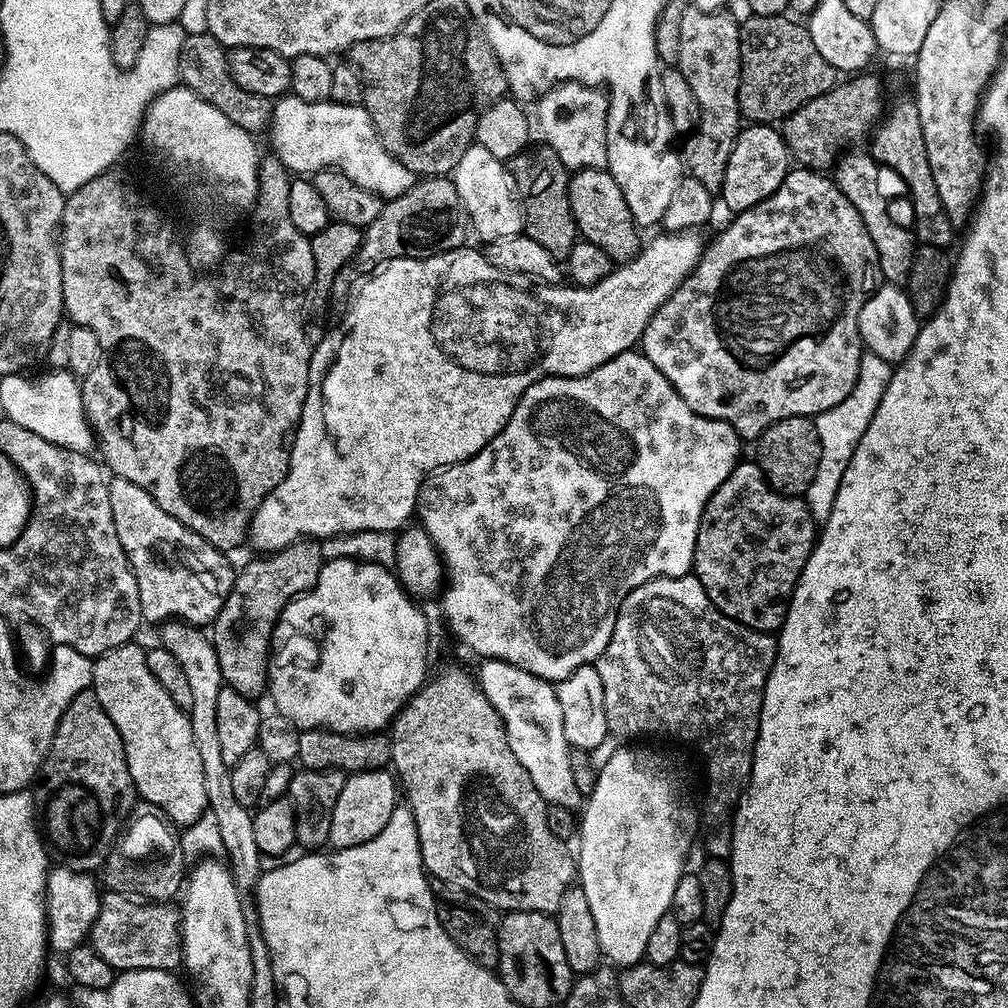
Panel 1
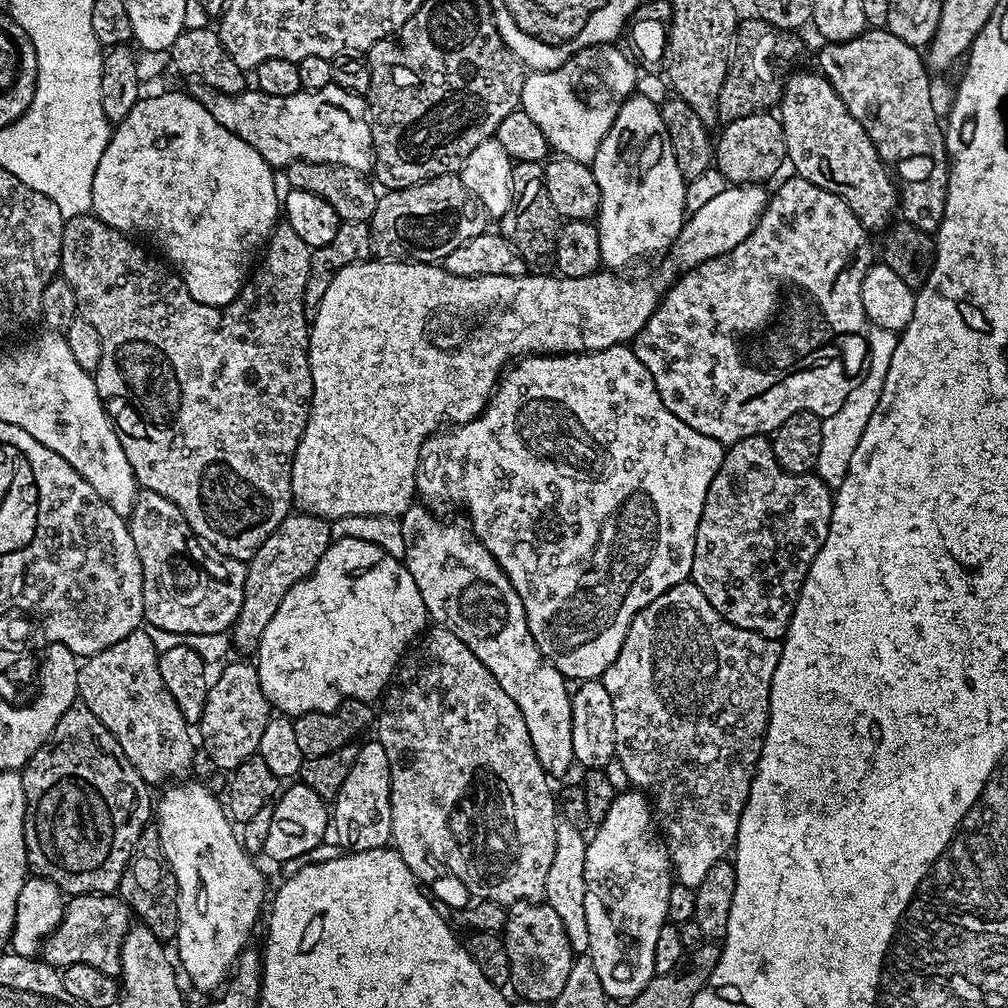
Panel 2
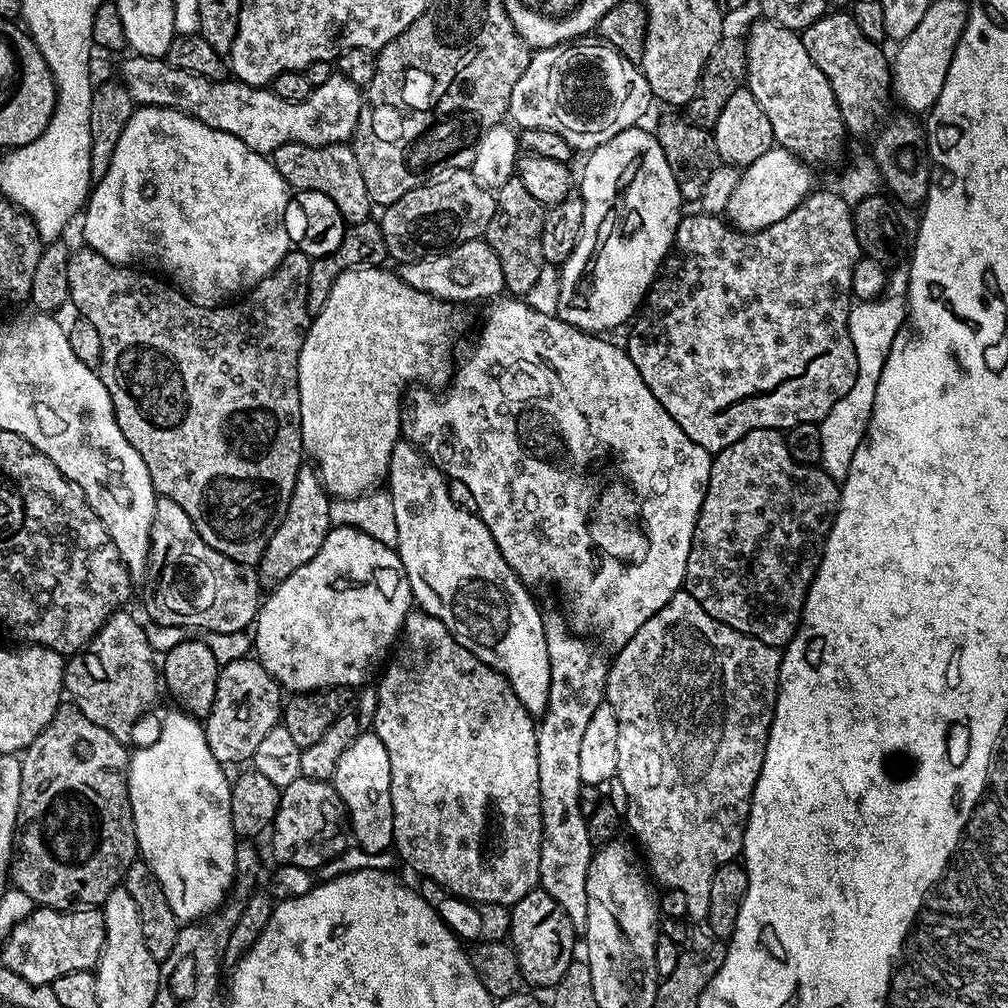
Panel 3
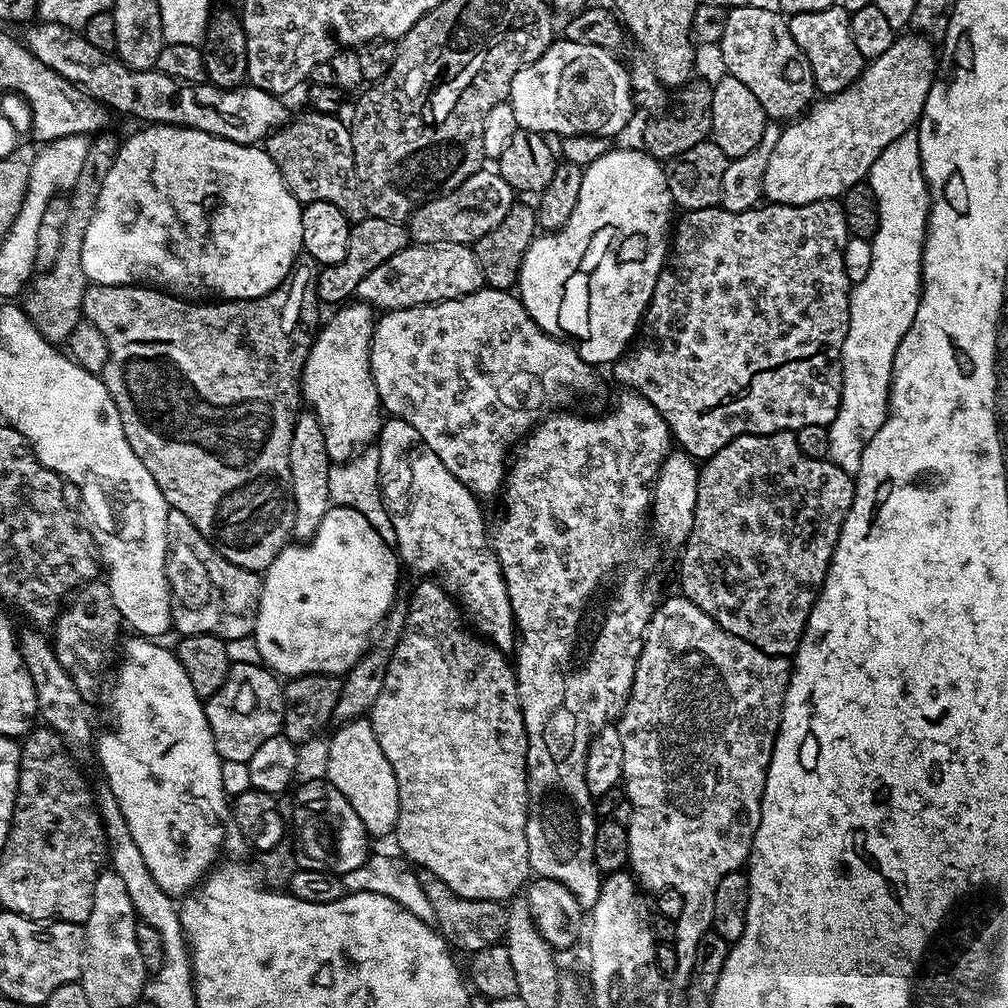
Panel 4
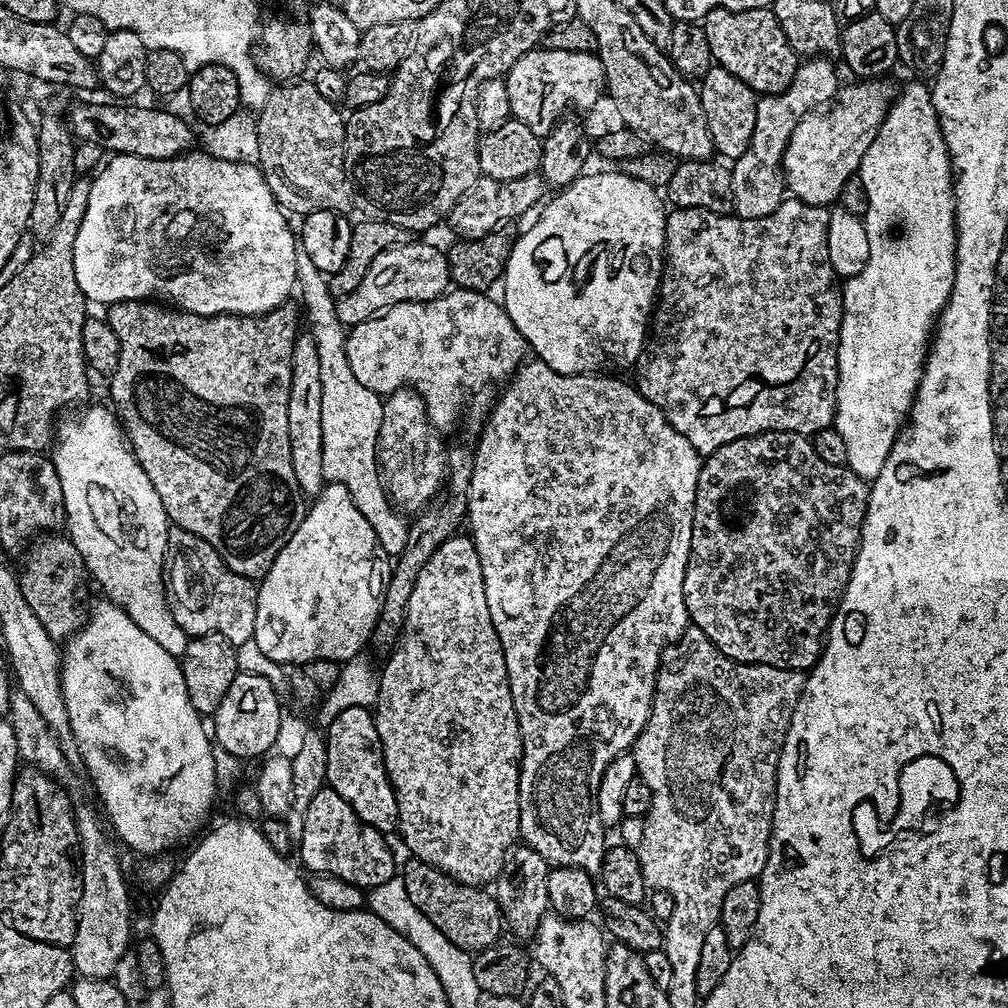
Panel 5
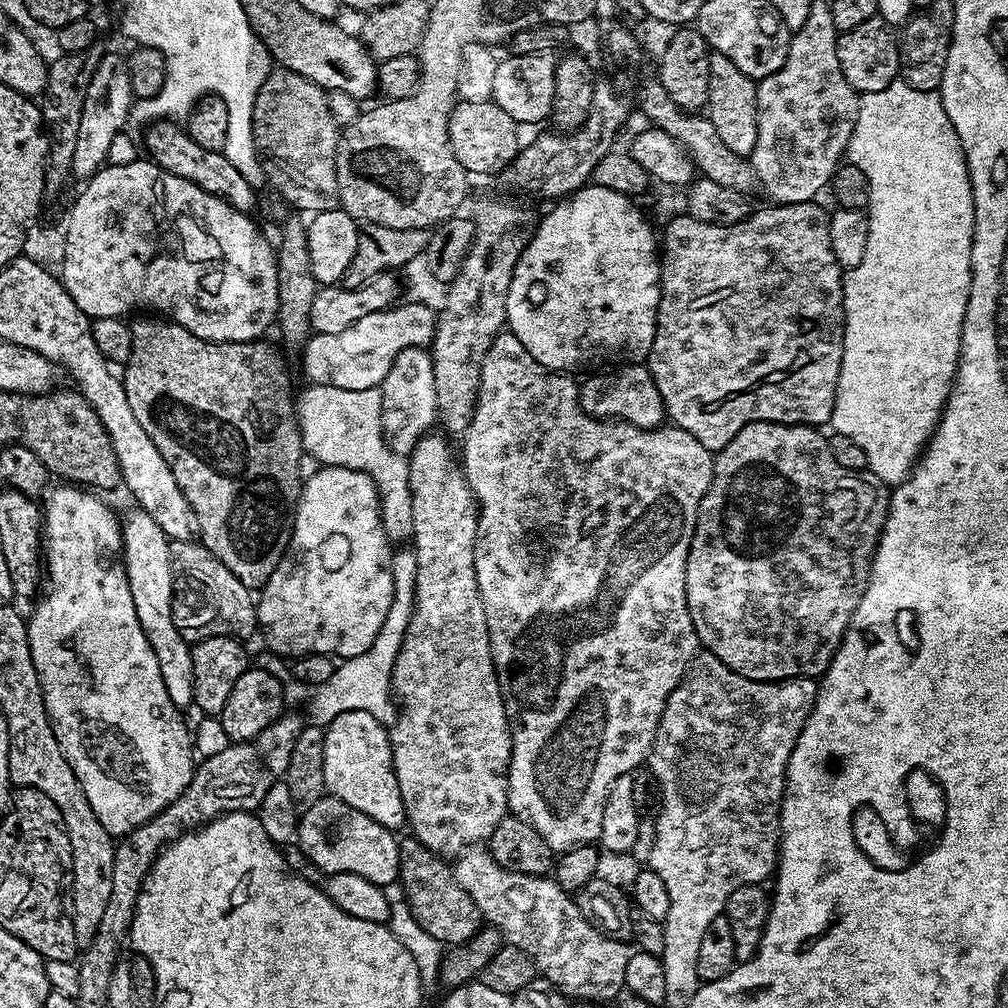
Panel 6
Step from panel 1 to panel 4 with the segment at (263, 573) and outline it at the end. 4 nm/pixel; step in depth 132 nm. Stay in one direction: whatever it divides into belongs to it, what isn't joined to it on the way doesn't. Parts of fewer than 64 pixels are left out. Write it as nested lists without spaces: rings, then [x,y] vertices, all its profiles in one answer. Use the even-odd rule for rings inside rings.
[[[304,410],[297,415],[294,422],[294,438],[290,438],[290,478],[294,494],[294,526],[292,536],[297,541],[307,542],[315,534],[322,518],[326,518],[332,504],[328,470],[330,461],[326,454],[326,434],[322,434],[322,426],[316,413]]]

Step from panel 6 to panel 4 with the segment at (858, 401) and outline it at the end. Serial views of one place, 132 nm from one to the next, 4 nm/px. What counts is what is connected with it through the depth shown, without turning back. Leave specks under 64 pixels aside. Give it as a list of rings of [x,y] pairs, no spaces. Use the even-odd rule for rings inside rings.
[[[915,131],[902,134],[898,138],[894,138],[894,142],[890,142],[890,146],[886,146],[886,150],[882,150],[882,154],[878,154],[878,158],[874,158],[874,166],[870,166],[866,177],[866,183],[872,189],[872,197],[876,199],[876,209],[878,210],[878,226],[876,232],[870,238],[872,241],[872,257],[870,258],[870,271],[867,272],[866,278],[862,278],[862,282],[858,282],[851,289],[848,297],[848,309],[850,310],[850,322],[846,330],[846,338],[844,345],[840,351],[840,369],[842,370],[842,394],[840,395],[840,409],[834,418],[832,424],[827,425],[829,434],[829,452],[827,459],[836,464],[843,472],[854,474],[862,466],[862,458],[864,457],[864,448],[870,442],[870,438],[874,438],[874,434],[880,432],[882,422],[886,422],[888,417],[888,401],[890,399],[890,389],[892,387],[892,377],[896,367],[896,351],[902,342],[902,338],[906,334],[906,330],[912,328],[914,322],[914,314],[920,311],[920,259],[924,253],[924,235],[928,232],[928,183],[924,180],[924,171],[922,170],[922,162],[920,161],[920,138]]]

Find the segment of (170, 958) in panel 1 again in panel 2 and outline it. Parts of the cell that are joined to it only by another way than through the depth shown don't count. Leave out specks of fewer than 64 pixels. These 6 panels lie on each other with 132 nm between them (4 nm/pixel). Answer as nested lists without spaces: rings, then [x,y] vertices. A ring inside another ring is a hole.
[[[89,894],[71,897],[64,905],[64,916],[59,926],[42,945],[42,959],[45,964],[63,970],[71,964],[85,964],[102,970],[102,974],[119,977],[120,951],[127,934],[130,909],[119,895]]]

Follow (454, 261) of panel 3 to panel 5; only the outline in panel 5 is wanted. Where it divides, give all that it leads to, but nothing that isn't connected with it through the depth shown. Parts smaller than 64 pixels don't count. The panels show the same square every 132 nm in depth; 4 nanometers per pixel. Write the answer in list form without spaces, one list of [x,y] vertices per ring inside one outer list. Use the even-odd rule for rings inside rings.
[[[403,244],[380,252],[374,262],[370,262],[370,270],[366,270],[366,278],[358,282],[358,290],[350,290],[350,294],[339,297],[336,301],[336,313],[345,326],[361,324],[373,316],[387,312],[395,304],[433,300],[449,291],[452,269],[448,266],[448,257],[439,252],[432,244]]]

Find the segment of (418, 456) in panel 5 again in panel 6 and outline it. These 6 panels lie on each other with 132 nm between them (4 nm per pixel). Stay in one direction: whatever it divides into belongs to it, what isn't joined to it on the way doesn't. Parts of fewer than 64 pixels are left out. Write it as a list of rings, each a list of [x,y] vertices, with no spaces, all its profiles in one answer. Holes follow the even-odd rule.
[[[424,348],[402,350],[402,354],[394,358],[390,374],[386,374],[379,389],[382,394],[380,425],[384,431],[384,440],[390,446],[390,450],[394,450],[399,456],[407,457],[413,446],[423,436],[429,435],[437,423],[431,351]]]

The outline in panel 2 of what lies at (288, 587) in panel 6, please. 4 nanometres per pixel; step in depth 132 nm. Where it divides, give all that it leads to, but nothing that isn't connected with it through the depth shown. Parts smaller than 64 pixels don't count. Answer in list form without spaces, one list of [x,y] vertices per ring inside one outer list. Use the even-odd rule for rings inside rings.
[[[359,538],[333,540],[331,546],[326,550],[326,554],[322,554],[315,570],[302,582],[293,586],[286,594],[286,598],[282,598],[282,606],[278,606],[274,618],[270,618],[270,626],[266,626],[266,630],[262,634],[262,642],[254,653],[254,663],[258,682],[262,686],[262,694],[266,694],[269,705],[277,713],[289,718],[311,712],[332,712],[343,700],[375,701],[375,696],[383,697],[385,695],[386,689],[393,683],[406,653],[415,645],[418,637],[429,627],[429,624],[428,607],[422,602],[422,594],[404,560],[386,554],[386,550],[374,546],[374,542],[362,542]]]

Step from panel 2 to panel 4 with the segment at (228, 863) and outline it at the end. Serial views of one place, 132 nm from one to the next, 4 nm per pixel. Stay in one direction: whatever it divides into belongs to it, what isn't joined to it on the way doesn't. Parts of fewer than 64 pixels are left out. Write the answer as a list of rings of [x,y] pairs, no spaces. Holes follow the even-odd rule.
[[[132,634],[129,637],[128,641],[126,641],[127,639],[123,641],[123,644],[125,643],[124,661],[120,664],[120,673],[117,674],[116,681],[112,684],[112,693],[108,696],[108,720],[112,723],[112,732],[104,732],[101,736],[99,733],[95,737],[94,753],[96,752],[97,758],[100,759],[101,770],[108,775],[106,786],[114,794],[114,798],[126,818],[126,826],[130,826],[130,834],[134,834],[134,842],[138,845],[138,850],[142,850],[146,870],[150,870],[150,874],[154,874],[154,882],[158,882],[158,886],[162,886],[162,890],[166,890],[169,896],[180,898],[191,892],[212,871],[217,863],[216,855],[219,854],[220,847],[224,844],[224,827],[230,824],[230,800],[224,797],[225,765],[216,753],[216,743],[204,713],[204,700],[194,690],[194,685],[190,683],[190,678],[180,659],[176,657],[175,651],[171,647],[163,648],[160,645],[163,643],[146,636]]]

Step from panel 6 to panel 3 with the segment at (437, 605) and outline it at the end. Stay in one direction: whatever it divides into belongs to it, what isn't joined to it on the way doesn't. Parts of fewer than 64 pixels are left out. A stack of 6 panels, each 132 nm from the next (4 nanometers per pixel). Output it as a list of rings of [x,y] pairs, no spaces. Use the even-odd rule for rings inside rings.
[[[413,610],[404,620],[402,635],[383,669],[384,677],[376,688],[378,710],[374,714],[374,729],[377,738],[386,746],[386,754],[390,754],[390,798],[394,814],[394,830],[392,838],[395,851],[416,872],[437,880],[449,888],[449,893],[468,902],[480,904],[503,904],[511,906],[540,882],[540,847],[544,837],[542,826],[542,810],[540,809],[540,787],[538,786],[538,746],[536,745],[537,721],[526,710],[526,706],[514,694],[508,679],[495,672],[486,662],[482,662],[466,646],[462,646],[442,626],[438,618],[426,612]]]

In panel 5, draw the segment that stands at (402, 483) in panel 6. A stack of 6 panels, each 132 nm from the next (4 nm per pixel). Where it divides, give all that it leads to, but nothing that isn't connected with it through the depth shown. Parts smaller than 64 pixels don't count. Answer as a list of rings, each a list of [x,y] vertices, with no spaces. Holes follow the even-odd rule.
[[[302,250],[296,253],[296,282],[298,296],[300,292],[304,299],[302,308],[306,313],[306,328],[318,346],[318,362],[322,370],[322,474],[327,483],[341,484],[350,490],[354,506],[358,506],[362,518],[374,526],[382,550],[386,550],[390,558],[395,558],[406,546],[409,521],[394,507],[378,467],[384,400],[354,378],[354,370],[350,370],[346,358],[346,326],[336,313],[337,297],[328,288],[328,276],[320,272],[318,266],[310,262],[310,254]]]

